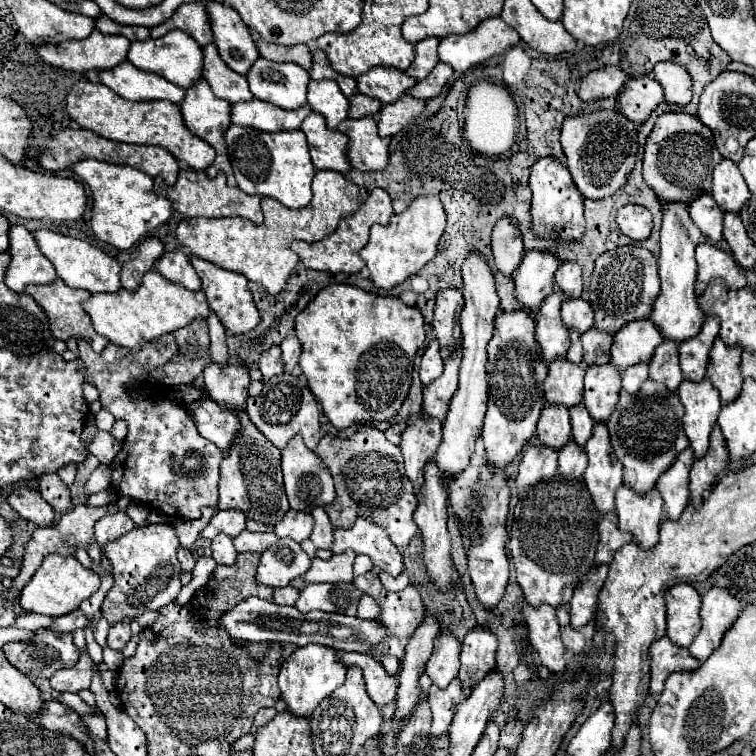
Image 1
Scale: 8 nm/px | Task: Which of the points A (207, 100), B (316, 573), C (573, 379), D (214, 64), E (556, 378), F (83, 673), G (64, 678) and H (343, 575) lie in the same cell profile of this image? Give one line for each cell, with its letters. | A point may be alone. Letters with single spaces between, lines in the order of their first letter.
A
B H
C E
D
F G

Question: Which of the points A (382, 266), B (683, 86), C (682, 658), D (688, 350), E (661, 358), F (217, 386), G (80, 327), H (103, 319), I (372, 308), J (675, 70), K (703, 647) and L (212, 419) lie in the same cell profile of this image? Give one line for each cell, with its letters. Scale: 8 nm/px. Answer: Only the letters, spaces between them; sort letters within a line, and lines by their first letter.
A
B J
C
D
E
F
G
H
I
K
L

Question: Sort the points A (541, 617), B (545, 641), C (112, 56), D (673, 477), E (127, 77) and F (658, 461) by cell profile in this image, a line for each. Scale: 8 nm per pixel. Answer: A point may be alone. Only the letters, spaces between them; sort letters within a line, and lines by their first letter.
A B
C
D
E
F

